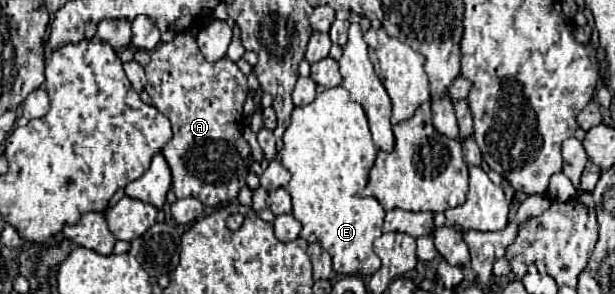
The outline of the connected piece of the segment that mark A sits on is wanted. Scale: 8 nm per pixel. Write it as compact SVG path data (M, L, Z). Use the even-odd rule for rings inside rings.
M178 33L170 43L162 43L152 51L152 61L144 67L146 69L146 93L152 97L154 107L166 115L172 123L174 137L164 145L162 155L166 157L172 169L172 189L178 199L182 197L196 197L208 207L224 205L238 197L238 191L246 185L250 159L250 145L242 137L244 117L242 107L248 97L248 83L246 75L232 63L228 57L208 63L198 49L196 37L190 33Z

